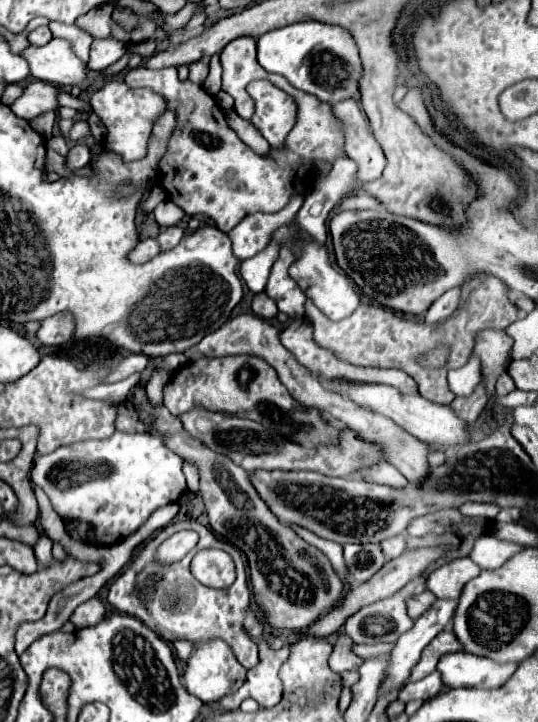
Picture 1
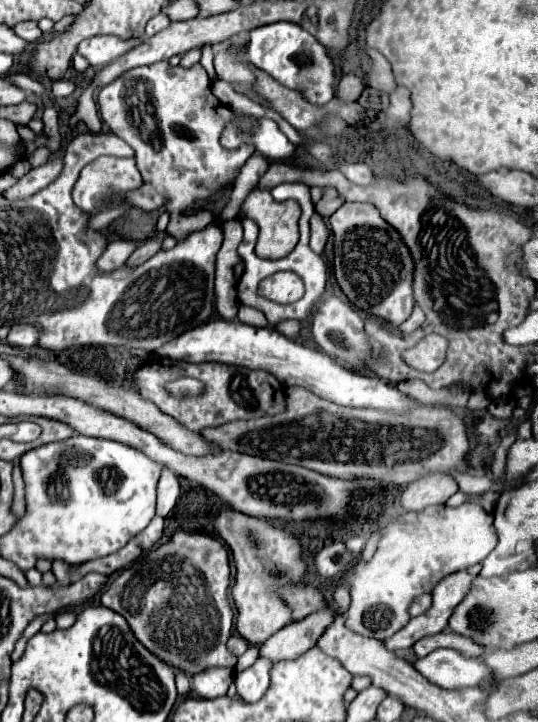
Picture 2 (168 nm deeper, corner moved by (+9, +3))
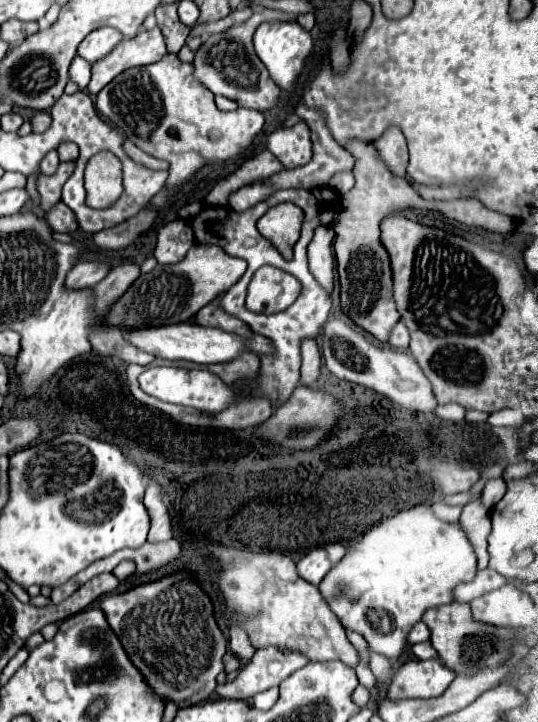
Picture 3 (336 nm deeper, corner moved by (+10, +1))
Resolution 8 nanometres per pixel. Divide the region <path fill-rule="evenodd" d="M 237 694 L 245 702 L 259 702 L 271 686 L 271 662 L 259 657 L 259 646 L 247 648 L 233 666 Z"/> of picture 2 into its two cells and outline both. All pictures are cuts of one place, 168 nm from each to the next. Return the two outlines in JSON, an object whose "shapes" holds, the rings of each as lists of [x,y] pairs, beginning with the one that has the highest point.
{"shapes":[[[[249,645],[246,652],[242,656],[237,657],[237,662],[232,669],[235,673],[243,672],[246,668],[252,666],[257,658],[259,658],[259,646]]],[[[257,658],[252,666],[243,672],[235,673],[233,682],[237,686],[237,694],[245,702],[259,702],[271,686],[271,662]]]]}

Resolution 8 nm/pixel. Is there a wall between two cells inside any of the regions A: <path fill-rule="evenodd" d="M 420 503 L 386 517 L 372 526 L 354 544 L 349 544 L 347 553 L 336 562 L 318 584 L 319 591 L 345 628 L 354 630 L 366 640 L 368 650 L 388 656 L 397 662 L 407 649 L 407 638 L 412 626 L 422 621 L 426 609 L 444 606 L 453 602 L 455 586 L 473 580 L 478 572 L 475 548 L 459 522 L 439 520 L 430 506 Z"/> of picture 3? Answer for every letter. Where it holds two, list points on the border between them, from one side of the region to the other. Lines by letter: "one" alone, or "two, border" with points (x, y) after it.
A: one

